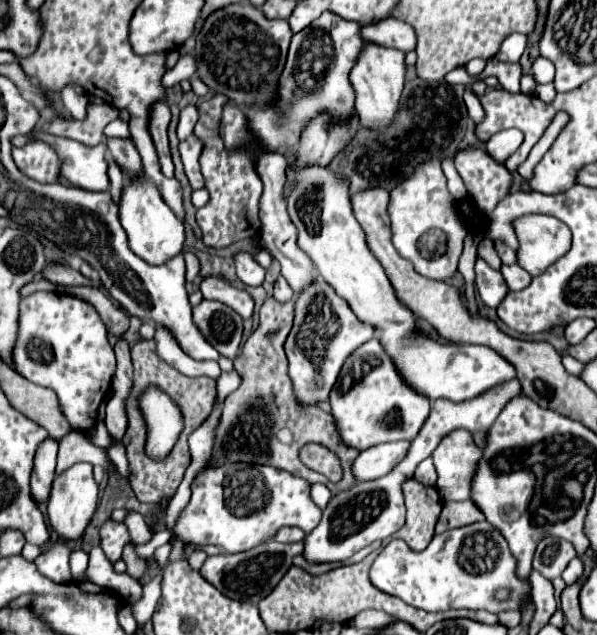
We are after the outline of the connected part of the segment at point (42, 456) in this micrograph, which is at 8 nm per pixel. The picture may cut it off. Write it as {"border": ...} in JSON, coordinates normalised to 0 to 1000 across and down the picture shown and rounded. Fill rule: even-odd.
{"border":[[[82,690],[65,702],[59,718],[59,737],[52,746],[52,778],[62,794],[82,787],[85,762],[92,753],[92,724],[95,724],[95,696]]]}

